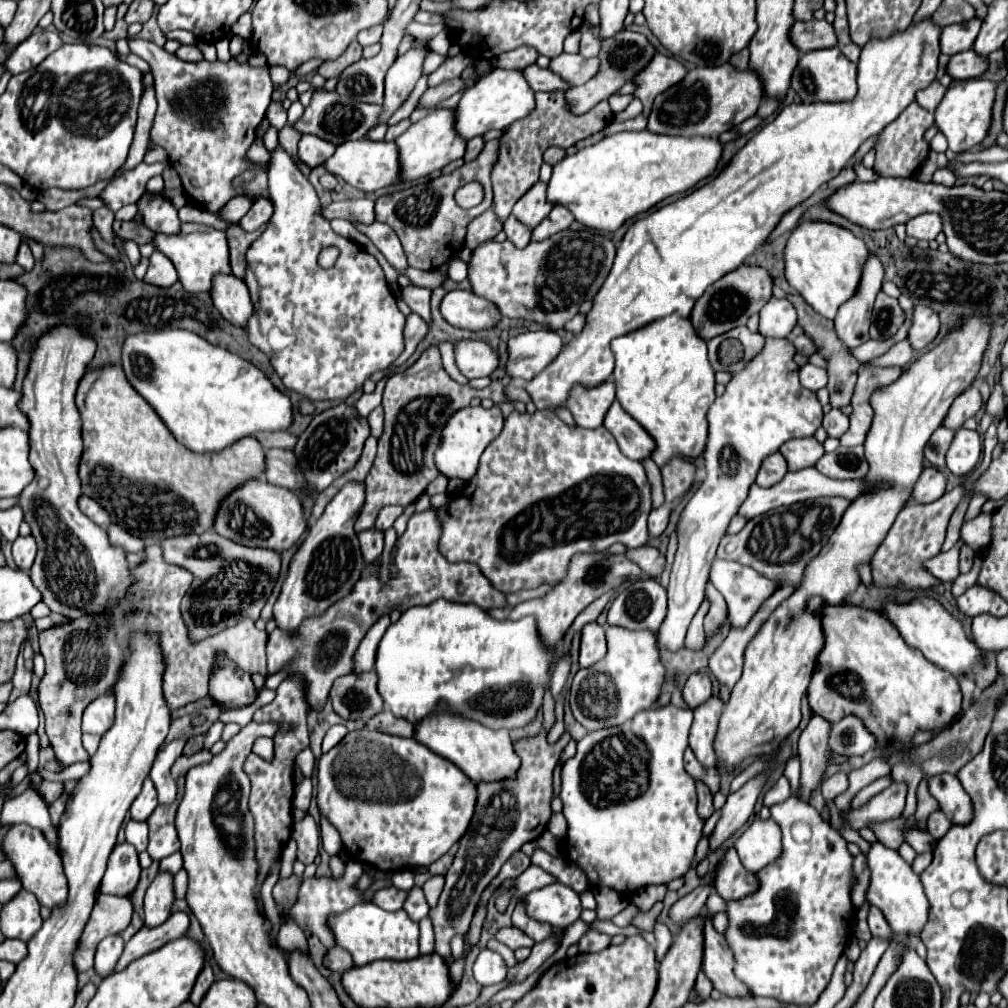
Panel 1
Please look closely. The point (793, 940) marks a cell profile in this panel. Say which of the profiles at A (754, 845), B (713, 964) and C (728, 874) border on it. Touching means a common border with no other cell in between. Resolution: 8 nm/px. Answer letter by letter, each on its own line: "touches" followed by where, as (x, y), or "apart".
A: touches (781, 844)
B: touches (734, 966)
C: touches (749, 895)

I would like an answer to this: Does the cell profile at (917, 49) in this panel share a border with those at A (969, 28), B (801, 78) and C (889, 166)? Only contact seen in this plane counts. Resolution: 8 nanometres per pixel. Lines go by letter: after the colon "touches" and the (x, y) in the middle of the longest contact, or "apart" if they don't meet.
A: touches (939, 40)
B: touches (839, 101)
C: touches (897, 116)

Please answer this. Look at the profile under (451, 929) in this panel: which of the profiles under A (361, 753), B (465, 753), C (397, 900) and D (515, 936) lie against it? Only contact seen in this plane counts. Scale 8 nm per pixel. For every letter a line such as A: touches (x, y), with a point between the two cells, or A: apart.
A: touches (473, 813)
B: touches (507, 779)
C: apart
D: apart

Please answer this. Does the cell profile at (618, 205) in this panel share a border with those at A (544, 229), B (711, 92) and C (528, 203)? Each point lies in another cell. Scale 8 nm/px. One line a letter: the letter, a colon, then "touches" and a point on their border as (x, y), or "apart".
A: touches (567, 208)
B: touches (681, 135)
C: touches (547, 197)

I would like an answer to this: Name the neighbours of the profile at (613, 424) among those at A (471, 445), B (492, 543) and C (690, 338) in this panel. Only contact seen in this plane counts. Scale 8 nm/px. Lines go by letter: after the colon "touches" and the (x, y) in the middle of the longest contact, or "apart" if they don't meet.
A: apart
B: touches (619, 446)
C: touches (639, 424)

